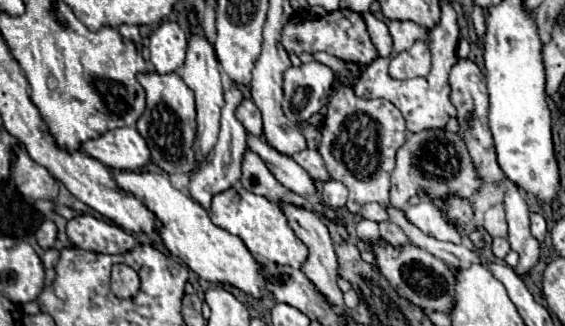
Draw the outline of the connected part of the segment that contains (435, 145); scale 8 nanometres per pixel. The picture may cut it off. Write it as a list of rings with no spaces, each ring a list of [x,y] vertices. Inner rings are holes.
[[[424,130],[418,134],[410,134],[404,146],[398,150],[388,206],[404,210],[410,196],[418,194],[420,198],[424,198],[422,188],[426,190],[426,198],[434,202],[452,192],[468,198],[478,190],[478,182],[474,182],[474,166],[470,166],[470,158],[466,158],[466,148],[456,134],[446,130]]]

